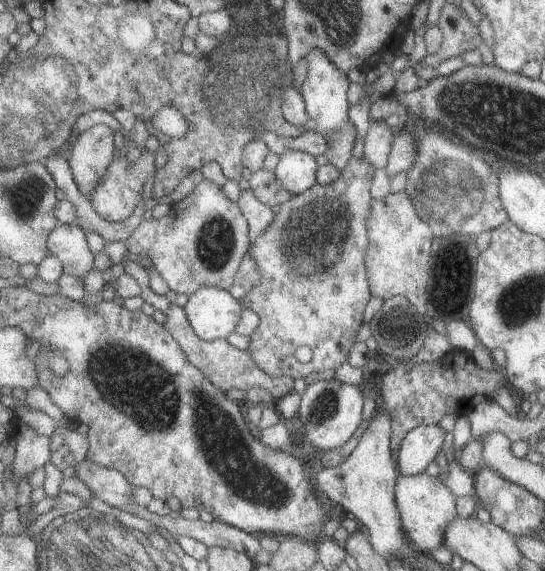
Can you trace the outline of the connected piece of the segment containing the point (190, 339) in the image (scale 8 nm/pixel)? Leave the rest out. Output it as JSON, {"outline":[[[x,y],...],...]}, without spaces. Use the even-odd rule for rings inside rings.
{"outline":[[[172,304],[167,312],[166,327],[172,332],[177,342],[185,349],[191,363],[201,368],[201,371],[213,381],[213,385],[221,391],[237,388],[241,390],[253,389],[253,387],[267,388],[275,401],[283,399],[287,394],[295,391],[295,378],[289,376],[274,376],[261,369],[249,350],[235,347],[228,338],[218,339],[212,342],[204,340],[192,326],[188,311],[185,308]]]}

